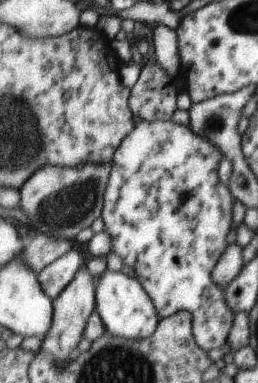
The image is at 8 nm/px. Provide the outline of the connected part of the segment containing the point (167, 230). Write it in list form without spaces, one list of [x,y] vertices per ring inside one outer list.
[[[142,121],[138,126],[135,126],[133,133],[122,142],[113,159],[113,168],[105,193],[105,204],[103,207],[103,221],[105,229],[112,238],[113,252],[116,252],[124,263],[131,267],[135,272],[135,278],[142,284],[142,287],[149,292],[150,298],[153,299],[154,305],[157,307],[158,315],[161,319],[166,319],[180,313],[189,311],[193,315],[193,332],[197,340],[197,344],[204,350],[210,351],[214,348],[222,348],[228,341],[232,333],[237,313],[232,310],[232,307],[226,303],[225,289],[222,289],[214,279],[213,273],[227,250],[228,232],[233,230],[232,210],[234,210],[234,196],[229,185],[221,183],[220,180],[220,164],[224,159],[224,154],[221,149],[213,146],[203,135],[198,135],[192,127],[181,126],[170,121]]]

